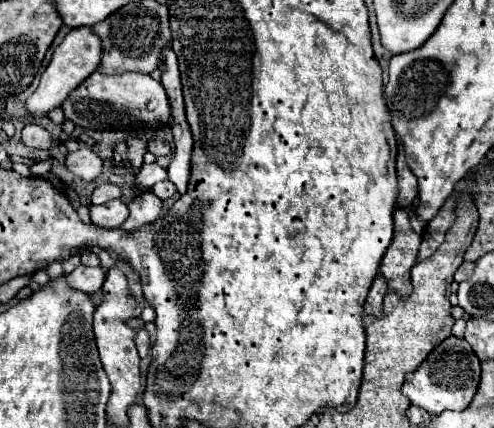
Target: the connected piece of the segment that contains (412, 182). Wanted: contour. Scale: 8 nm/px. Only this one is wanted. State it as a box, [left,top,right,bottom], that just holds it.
[395,145,417,207]

